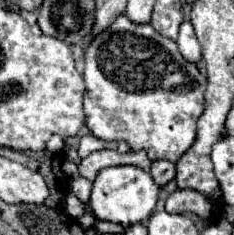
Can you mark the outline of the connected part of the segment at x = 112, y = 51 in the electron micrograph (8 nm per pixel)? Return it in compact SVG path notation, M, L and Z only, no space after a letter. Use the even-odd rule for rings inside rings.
M119 16L105 32L97 34L97 36L91 40L91 44L85 48L85 72L83 72L83 78L85 78L85 86L87 86L87 88L85 88L85 100L83 100L85 122L87 122L89 130L91 130L91 134L95 134L97 138L101 138L101 140L125 140L125 142L131 146L131 150L135 150L135 152L141 150L141 148L147 150L149 160L165 158L165 160L171 160L171 162L177 162L177 160L193 146L193 142L197 140L197 118L203 114L203 104L205 104L203 94L205 94L207 80L205 80L205 76L197 70L195 64L187 62L187 60L179 54L177 44L175 44L173 40L169 40L169 38L157 34L151 24L135 24L135 22L131 22L127 16Z

